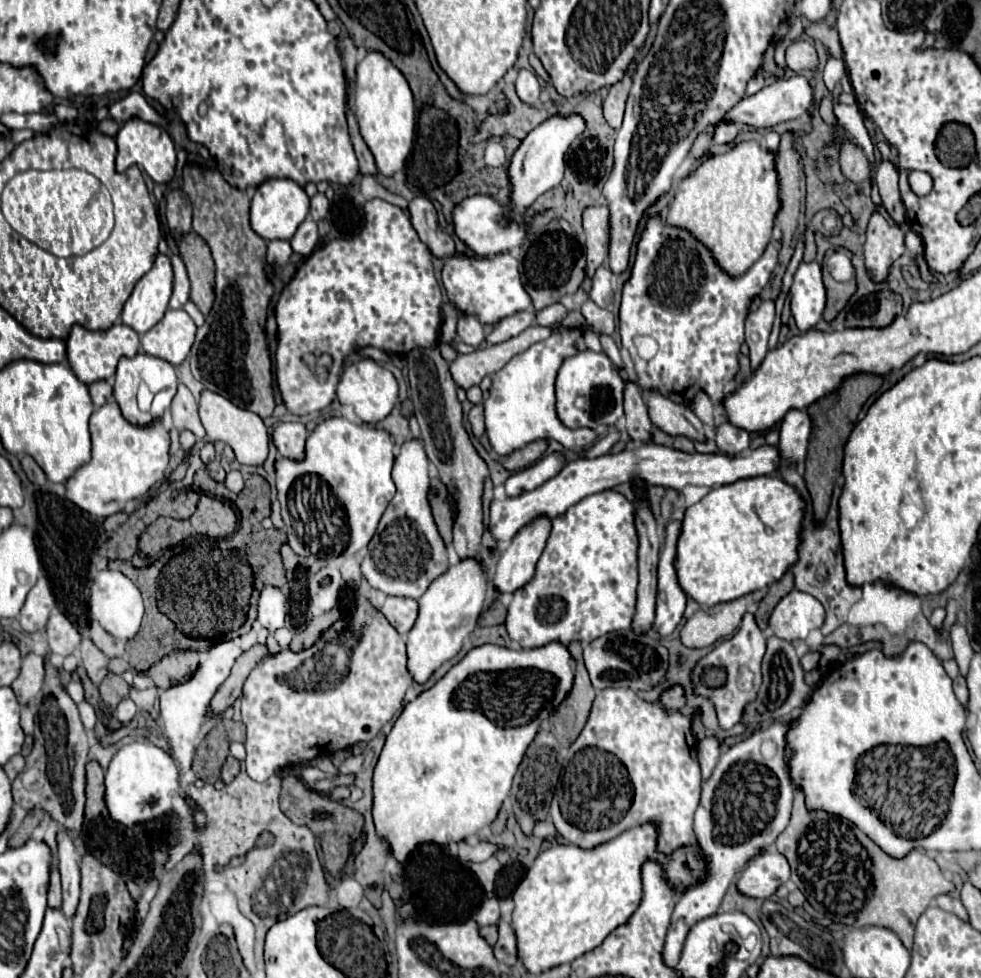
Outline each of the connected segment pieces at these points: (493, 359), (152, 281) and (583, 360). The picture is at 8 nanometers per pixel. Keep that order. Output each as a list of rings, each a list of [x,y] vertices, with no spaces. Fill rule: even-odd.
[[[531,325],[517,337],[511,337],[505,343],[499,345],[487,345],[485,349],[459,355],[451,363],[451,375],[455,377],[455,383],[463,389],[469,389],[473,385],[479,385],[485,375],[493,375],[499,371],[511,357],[523,353],[529,349],[533,343],[543,341],[551,335],[551,327],[541,327],[541,325]]]
[[[157,255],[151,271],[147,271],[135,285],[131,297],[125,301],[121,321],[139,335],[161,321],[167,311],[173,289],[173,269],[167,255]]]
[[[583,351],[573,357],[567,357],[557,373],[555,383],[555,397],[557,397],[557,415],[563,425],[577,429],[577,427],[591,427],[597,429],[601,423],[613,425],[623,417],[623,379],[613,369],[611,359],[605,353]],[[577,395],[585,395],[589,401],[585,409],[577,409],[573,405]]]

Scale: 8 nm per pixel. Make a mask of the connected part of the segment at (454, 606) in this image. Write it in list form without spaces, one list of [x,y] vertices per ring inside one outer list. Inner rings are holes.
[[[459,561],[437,577],[419,599],[419,615],[407,635],[407,669],[417,683],[425,683],[445,661],[453,659],[465,637],[477,627],[487,597],[487,569],[477,561]]]

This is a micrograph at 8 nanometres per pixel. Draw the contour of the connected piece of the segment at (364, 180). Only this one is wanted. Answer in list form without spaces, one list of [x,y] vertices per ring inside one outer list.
[[[361,175],[361,193],[363,193],[363,197],[365,197],[367,201],[379,197],[379,199],[385,199],[385,201],[401,207],[401,209],[409,215],[407,201],[405,201],[403,197],[399,197],[399,195],[393,195],[393,193],[387,191],[385,187],[381,187],[381,185],[375,181],[375,177],[371,177],[371,175]]]

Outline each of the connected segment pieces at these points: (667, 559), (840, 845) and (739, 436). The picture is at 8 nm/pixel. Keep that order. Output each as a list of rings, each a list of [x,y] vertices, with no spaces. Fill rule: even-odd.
[[[671,521],[667,527],[667,537],[665,537],[665,549],[659,555],[659,577],[657,577],[657,601],[655,601],[655,621],[653,629],[661,635],[667,637],[675,631],[679,625],[687,595],[683,589],[679,589],[677,577],[675,577],[675,541],[679,537],[679,525],[681,521]]]
[[[799,789],[795,791],[791,821],[777,837],[775,845],[789,861],[791,881],[795,881],[817,913],[849,929],[863,929],[869,925],[891,929],[907,949],[913,945],[913,927],[931,899],[955,891],[955,885],[945,879],[939,865],[923,851],[915,849],[903,859],[889,857],[849,821],[823,811],[807,811]],[[859,845],[861,855],[855,853]]]
[[[725,421],[717,427],[717,439],[715,439],[719,451],[727,455],[739,455],[749,449],[749,433],[745,429],[735,427],[733,423]]]

